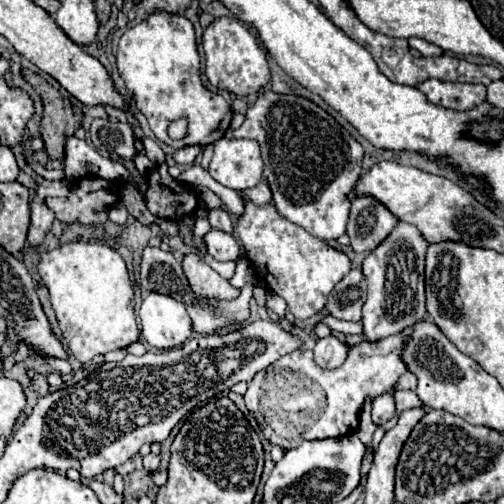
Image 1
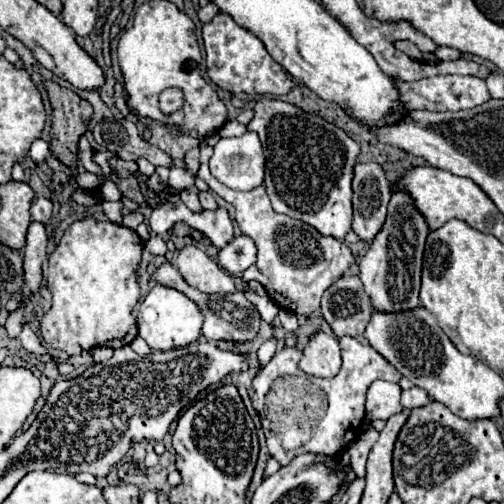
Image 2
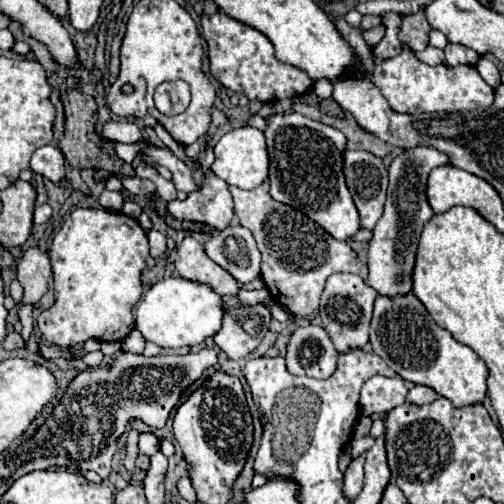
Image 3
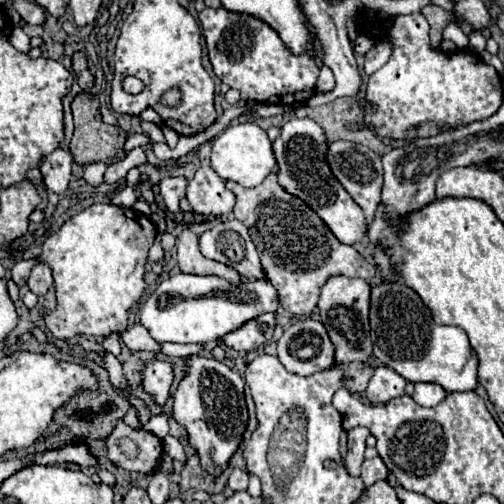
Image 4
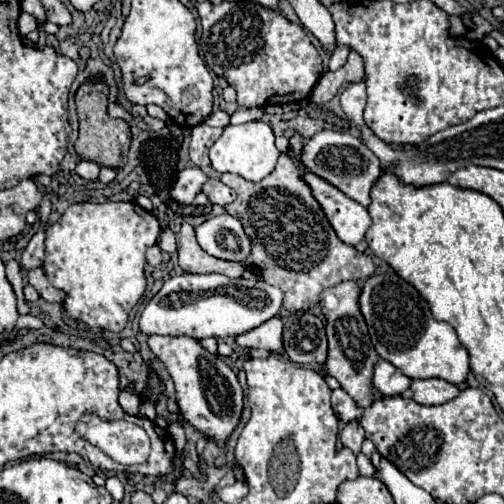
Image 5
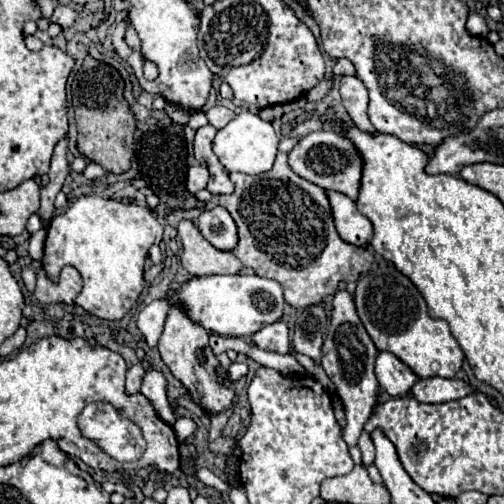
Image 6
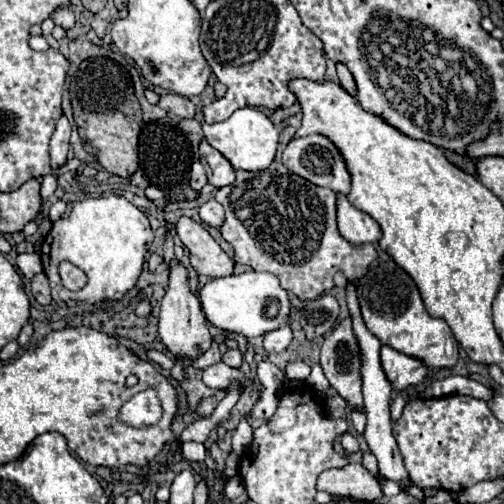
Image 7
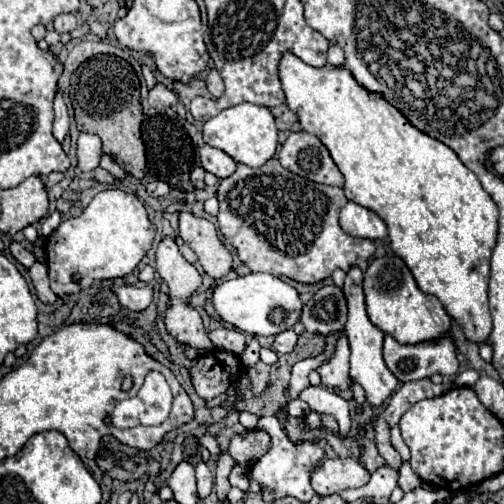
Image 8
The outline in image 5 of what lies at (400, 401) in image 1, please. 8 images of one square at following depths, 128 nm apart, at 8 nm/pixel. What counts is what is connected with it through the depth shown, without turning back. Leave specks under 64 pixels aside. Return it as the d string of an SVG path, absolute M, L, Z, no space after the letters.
M426 378L426 380L412 380L412 392L414 400L424 406L432 404L444 404L460 394L456 384L450 384L442 378Z

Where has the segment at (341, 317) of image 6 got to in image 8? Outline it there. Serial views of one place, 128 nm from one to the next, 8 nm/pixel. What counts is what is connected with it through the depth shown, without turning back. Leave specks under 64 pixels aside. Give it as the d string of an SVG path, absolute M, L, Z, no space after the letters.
M340 336L336 344L334 356L318 368L322 384L328 388L340 388L346 390L350 386L350 374L348 374L348 358L350 358L350 348L346 336Z

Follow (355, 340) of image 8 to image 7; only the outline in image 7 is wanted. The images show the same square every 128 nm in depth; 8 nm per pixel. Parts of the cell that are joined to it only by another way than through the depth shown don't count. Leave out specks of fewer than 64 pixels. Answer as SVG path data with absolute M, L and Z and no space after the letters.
M348 282L346 286L346 302L348 302L348 312L350 312L350 318L352 318L352 330L356 332L356 340L360 344L360 376L362 376L362 392L364 392L364 410L366 410L366 416L368 416L368 422L366 422L366 432L364 432L364 438L368 442L368 448L372 450L372 454L376 456L378 460L378 468L380 468L380 474L384 474L388 480L394 480L398 482L400 486L408 484L408 472L404 468L404 462L402 462L402 454L398 450L398 444L392 436L392 420L390 420L390 398L394 394L394 388L390 384L390 380L386 378L384 374L384 368L380 364L380 348L382 348L382 342L372 334L368 332L364 320L362 320L362 314L360 314L360 306L358 306L358 296L356 296L356 286L354 282Z

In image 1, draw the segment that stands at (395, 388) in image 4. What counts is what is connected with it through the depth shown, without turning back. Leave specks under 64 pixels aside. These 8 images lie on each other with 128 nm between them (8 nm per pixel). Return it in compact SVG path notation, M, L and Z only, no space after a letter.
M384 392L380 396L376 396L372 400L372 420L374 424L382 424L390 418L396 416L396 404L394 404L394 394L392 392Z

